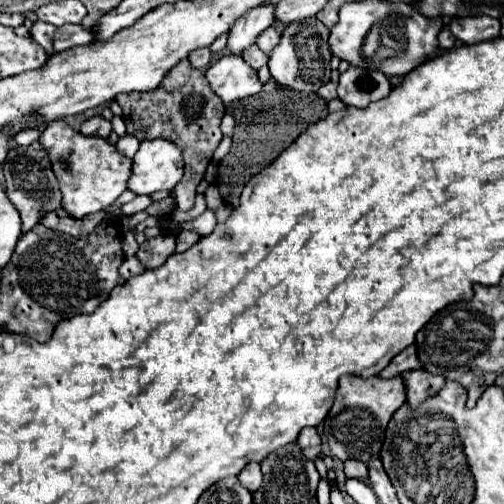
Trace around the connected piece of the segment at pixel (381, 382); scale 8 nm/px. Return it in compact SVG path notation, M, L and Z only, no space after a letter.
M342 377L338 381L338 397L342 399L346 409L364 407L368 409L386 429L390 417L400 409L406 401L406 391L402 385L402 377L382 379L382 377Z

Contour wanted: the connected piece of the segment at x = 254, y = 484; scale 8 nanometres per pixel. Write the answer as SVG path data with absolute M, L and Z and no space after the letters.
M246 465L246 469L242 469L242 473L238 475L242 487L246 487L250 493L256 493L262 487L262 471L260 465Z

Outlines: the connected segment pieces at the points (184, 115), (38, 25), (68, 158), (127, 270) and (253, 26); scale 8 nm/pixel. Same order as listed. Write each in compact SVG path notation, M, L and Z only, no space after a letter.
M184 59L174 69L170 69L162 85L158 85L156 89L148 93L124 93L116 97L118 105L124 111L122 117L128 135L134 135L138 141L162 137L174 141L180 147L186 165L182 181L174 187L178 209L190 209L190 205L194 205L196 187L202 181L204 171L222 139L220 121L224 115L224 105L218 101L218 97L214 97L214 91L210 89L210 85L206 85L202 73L204 71L194 69L188 59Z
M36 21L30 29L30 37L36 43L40 43L48 55L54 55L54 35L56 35L56 27L44 21Z
M58 119L58 121L50 121L46 125L46 129L40 135L40 143L48 151L54 175L56 175L58 185L60 185L62 207L70 217L82 219L90 213L104 211L128 187L132 161L122 157L116 151L116 147L110 145L106 139L86 137Z
M126 257L124 263L122 263L120 269L118 269L118 273L120 273L122 279L130 279L132 275L138 275L138 273L142 273L142 271L144 271L144 269L142 269L142 265L140 265L140 261L138 261L136 257Z
M262 5L262 9L252 9L250 13L246 13L246 17L242 17L242 21L238 21L238 25L234 25L234 29L230 29L226 49L232 55L240 55L250 45L254 45L258 35L272 23L274 23L274 5Z

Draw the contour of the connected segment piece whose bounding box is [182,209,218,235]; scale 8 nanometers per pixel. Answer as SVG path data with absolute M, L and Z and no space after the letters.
M204 211L200 217L198 217L198 221L190 221L190 225L182 225L182 229L192 229L192 231L198 231L200 235L208 235L214 227L216 227L216 215L214 215L214 211Z

